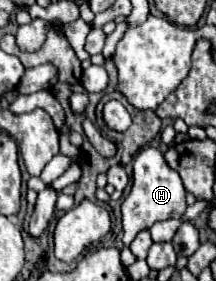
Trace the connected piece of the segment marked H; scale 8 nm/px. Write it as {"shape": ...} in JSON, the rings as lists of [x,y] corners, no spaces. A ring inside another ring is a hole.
{"shape":[[[144,147],[136,153],[132,177],[134,177],[134,185],[122,203],[122,225],[124,225],[122,242],[126,247],[129,247],[138,231],[152,227],[156,221],[182,217],[186,209],[182,179],[174,169],[168,167],[164,155],[156,147]]]}

